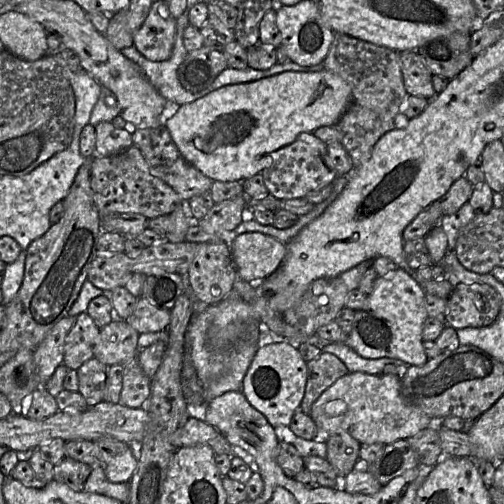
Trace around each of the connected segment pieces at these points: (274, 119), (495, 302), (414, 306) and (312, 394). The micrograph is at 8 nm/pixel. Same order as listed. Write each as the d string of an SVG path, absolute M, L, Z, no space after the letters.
M324 69L315 72L288 71L253 82L223 86L194 102L175 108L173 115L164 120L163 126L169 131L172 140L174 141L183 158L197 168L200 172L202 172L205 176L213 181L240 182L251 178L258 173L261 173L262 170L269 167L272 164L272 153L293 143L301 133L313 132L314 130L323 126L337 125L342 115L347 111L352 103L354 102L352 99L351 87L338 74Z
M460 283L447 298L444 324L455 330L486 327L496 320L500 306L500 295L491 286Z
M398 268L388 276L377 277L362 309L356 311L352 330L345 343L366 359L391 358L408 366L422 366L429 360L423 349L422 331L428 318L426 293L414 274Z
M322 352L307 362L308 377L305 394L299 409L309 414L319 396L339 378L349 373L346 365L335 355Z

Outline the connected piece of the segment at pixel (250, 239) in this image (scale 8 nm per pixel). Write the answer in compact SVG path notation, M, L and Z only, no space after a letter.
M258 232L243 233L230 244L238 277L258 283L282 264L288 244Z

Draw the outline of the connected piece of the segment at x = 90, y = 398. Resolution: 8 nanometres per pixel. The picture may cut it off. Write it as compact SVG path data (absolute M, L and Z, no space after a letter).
M93 357L76 370L78 392L85 398L88 406L103 401L107 368L106 364Z

